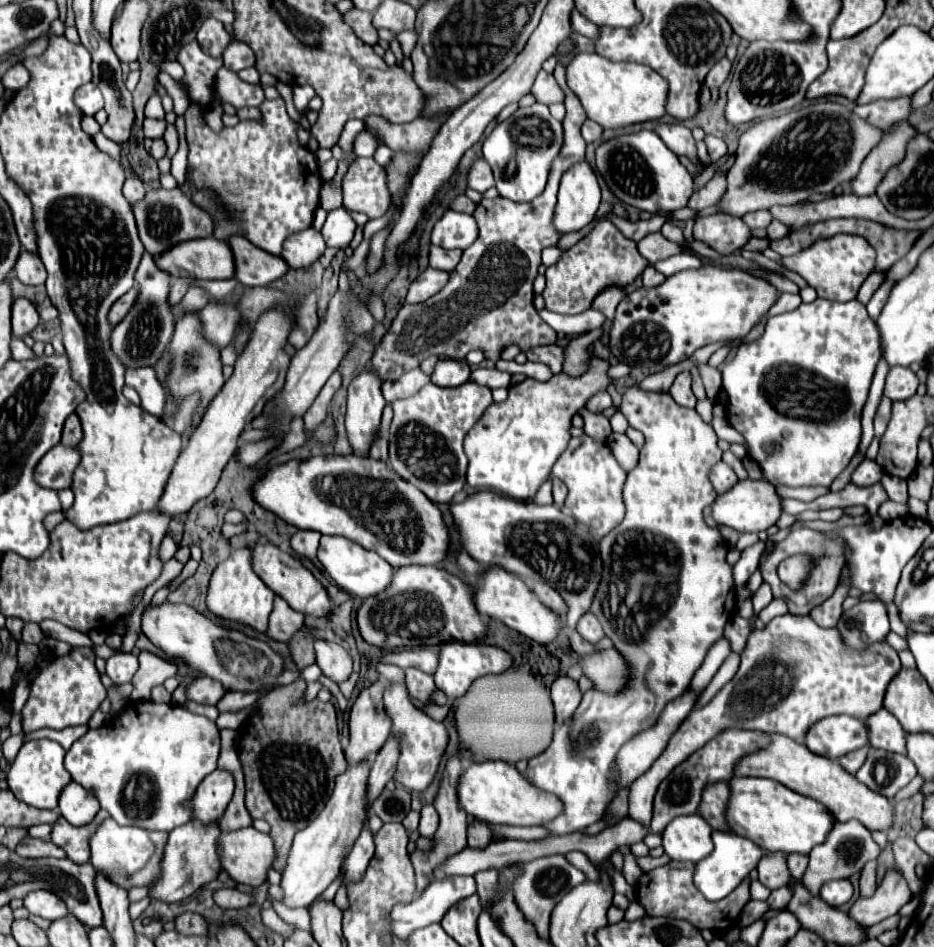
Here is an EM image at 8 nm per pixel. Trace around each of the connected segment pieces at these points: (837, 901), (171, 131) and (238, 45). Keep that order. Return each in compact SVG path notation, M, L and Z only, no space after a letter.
M831 880L827 884L823 884L821 888L821 898L831 904L831 906L843 906L851 900L853 896L853 886L849 880Z
M169 126L165 130L165 142L167 142L167 158L173 158L173 154L177 152L177 130L175 130L175 126Z
M233 40L227 46L227 52L223 54L223 62L225 62L225 68L229 68L233 72L239 72L239 70L255 64L255 54L251 52L251 48L247 48L247 44Z

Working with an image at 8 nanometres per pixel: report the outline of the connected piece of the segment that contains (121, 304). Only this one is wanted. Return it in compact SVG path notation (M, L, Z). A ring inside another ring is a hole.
M135 286L131 288L131 292L127 292L127 294L123 294L113 306L111 306L111 310L109 310L109 314L107 314L107 320L111 322L111 326L115 326L115 324L119 324L119 320L123 320L123 316L131 310L131 304L135 302Z

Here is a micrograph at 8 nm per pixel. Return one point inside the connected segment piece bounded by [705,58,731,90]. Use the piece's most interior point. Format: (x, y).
(718, 75)

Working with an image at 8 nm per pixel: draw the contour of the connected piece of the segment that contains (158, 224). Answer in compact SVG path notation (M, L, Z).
M157 188L157 190L147 190L145 198L133 204L133 214L137 220L137 228L139 228L139 236L141 242L145 246L145 250L149 254L159 254L163 250L167 250L173 244L179 244L183 240L193 240L193 238L205 238L213 234L213 218L199 206L195 206L189 196L185 196L181 192L181 188L175 190L165 190L165 188Z

